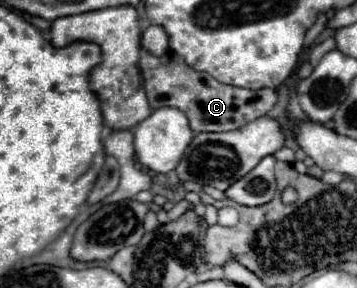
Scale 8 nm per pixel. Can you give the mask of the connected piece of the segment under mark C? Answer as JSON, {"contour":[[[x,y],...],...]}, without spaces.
{"contour":[[[141,49],[139,65],[141,65],[143,79],[145,79],[145,91],[147,91],[151,109],[159,109],[165,105],[183,109],[195,133],[239,129],[247,125],[247,121],[255,121],[257,117],[267,115],[277,103],[277,89],[265,87],[265,89],[251,91],[251,89],[239,89],[233,85],[223,85],[215,81],[215,77],[211,77],[209,73],[199,73],[191,69],[183,61],[183,57],[179,57],[173,51],[167,51],[165,57],[163,55],[157,57],[149,53],[147,49]]]}

